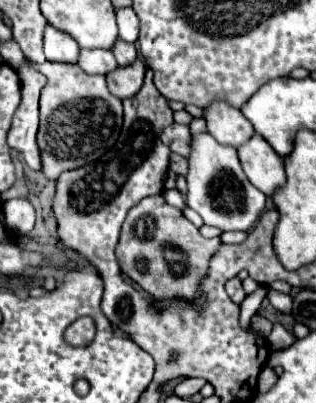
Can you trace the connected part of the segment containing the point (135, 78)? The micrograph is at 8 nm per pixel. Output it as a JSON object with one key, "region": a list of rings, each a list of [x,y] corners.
{"region":[[[142,60],[116,68],[114,72],[110,72],[110,76],[106,76],[108,90],[118,98],[130,98],[140,90],[144,72],[146,72],[146,64]]]}

